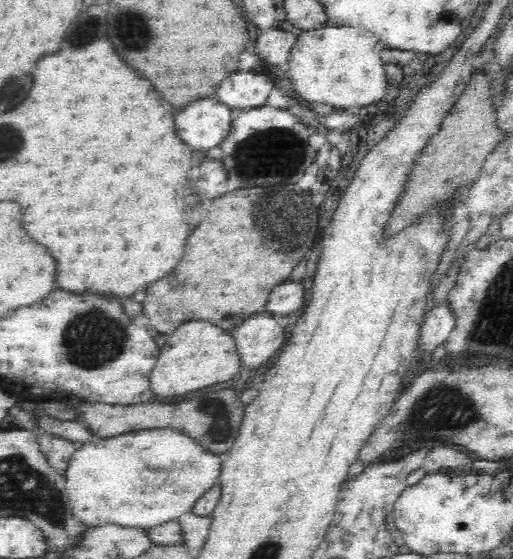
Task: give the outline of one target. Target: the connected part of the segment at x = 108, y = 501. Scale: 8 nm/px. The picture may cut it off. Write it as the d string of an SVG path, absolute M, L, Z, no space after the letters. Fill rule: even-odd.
M152 429L120 437L96 437L92 443L84 443L71 455L63 473L64 493L69 498L71 513L87 528L112 524L148 531L192 512L196 501L219 483L222 460L222 456L208 453L202 445L196 445L192 437L180 433L178 429Z

